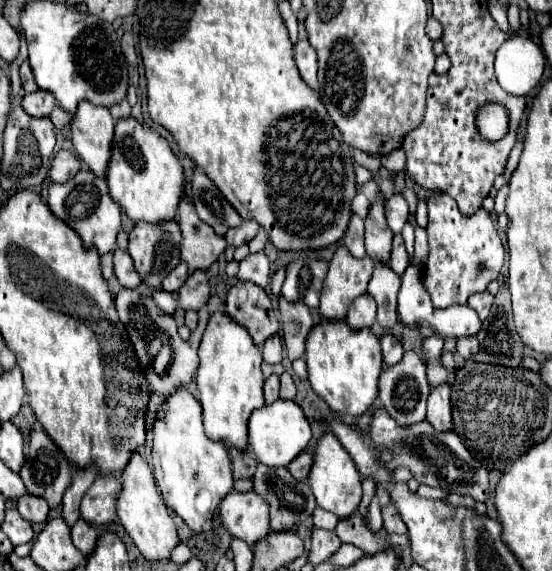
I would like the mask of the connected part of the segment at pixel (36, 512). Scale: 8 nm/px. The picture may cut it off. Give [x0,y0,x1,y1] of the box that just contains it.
[16,493,50,523]

